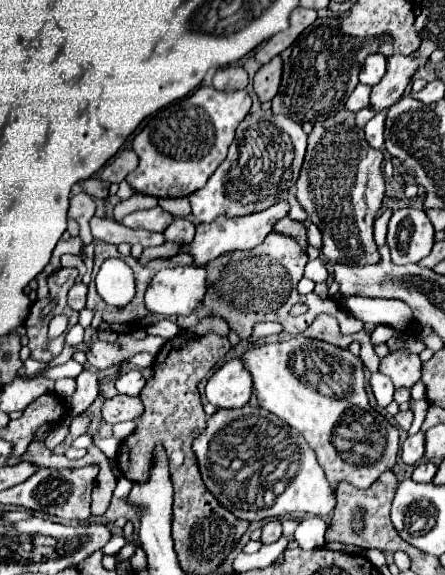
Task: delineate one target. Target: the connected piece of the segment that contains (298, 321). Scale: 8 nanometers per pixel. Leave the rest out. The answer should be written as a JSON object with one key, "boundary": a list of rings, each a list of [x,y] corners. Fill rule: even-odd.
{"boundary":[[[272,231],[266,241],[250,251],[232,251],[226,255],[220,255],[218,259],[206,263],[206,279],[210,287],[206,289],[204,301],[194,309],[190,315],[176,317],[176,325],[180,329],[194,327],[202,317],[208,315],[220,315],[228,321],[228,325],[240,335],[240,339],[248,339],[252,335],[252,327],[260,321],[276,321],[282,323],[284,331],[290,335],[300,335],[320,313],[334,315],[340,323],[340,331],[344,335],[362,331],[362,321],[358,321],[354,315],[348,317],[348,311],[338,301],[322,301],[318,295],[306,295],[302,297],[296,291],[298,281],[302,279],[304,267],[308,263],[306,251],[302,251],[300,243],[290,237]],[[296,303],[308,303],[308,311],[304,315],[292,317],[290,309]]]}

